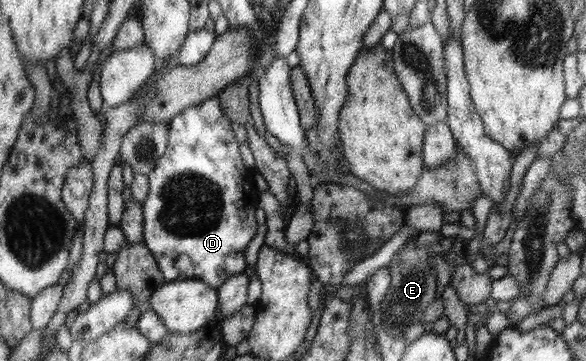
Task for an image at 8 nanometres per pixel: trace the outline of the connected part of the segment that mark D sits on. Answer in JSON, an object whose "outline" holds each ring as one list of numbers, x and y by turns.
{"outline":[[218,96,205,99,177,114,168,124,168,144,156,168,148,174,149,195,141,203,143,240,152,251,167,281,202,280,219,289,229,277,245,270,245,248,257,232,255,206,260,192,253,185,252,170,243,166,239,141,225,116]]}

